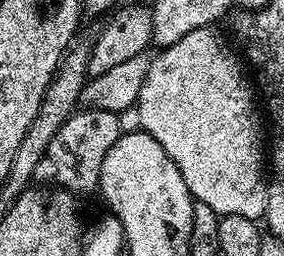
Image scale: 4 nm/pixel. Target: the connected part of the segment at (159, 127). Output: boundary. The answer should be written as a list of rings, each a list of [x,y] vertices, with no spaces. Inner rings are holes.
[[[209,26],[196,28],[192,32],[188,32],[186,36],[180,36],[180,40],[176,40],[176,44],[159,49],[157,51],[158,55],[155,53],[151,57],[148,76],[144,76],[144,88],[140,88],[140,96],[136,103],[138,115],[140,116],[140,127],[145,133],[153,136],[156,144],[160,144],[160,148],[164,148],[164,152],[168,152],[168,156],[174,161],[176,168],[180,168],[180,176],[184,176],[184,184],[188,184],[191,195],[197,201],[208,204],[208,208],[215,210],[219,216],[231,214],[232,216],[248,216],[258,220],[266,213],[266,187],[268,185],[266,171],[268,166],[268,146],[264,138],[262,142],[262,122],[264,126],[264,118],[260,113],[259,103],[256,101],[255,83],[252,81],[243,59],[239,55],[238,59],[230,51],[229,44],[216,31],[217,29]]]

